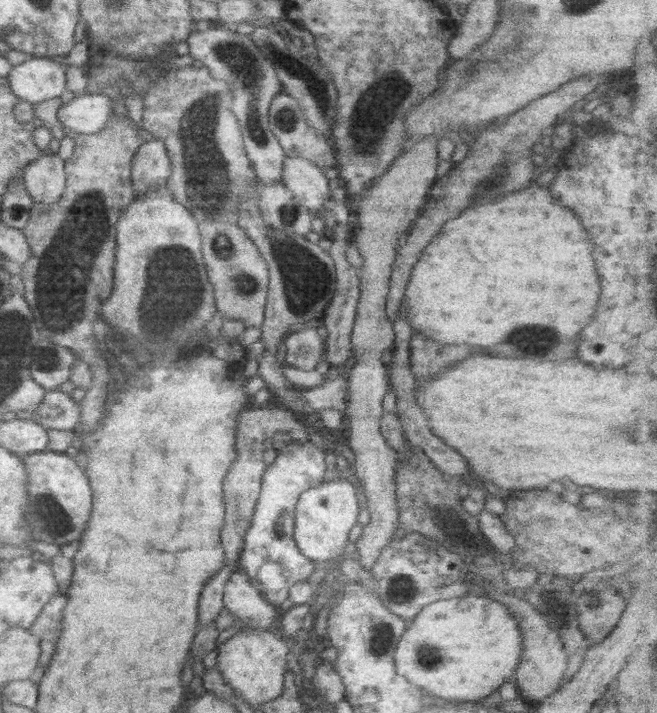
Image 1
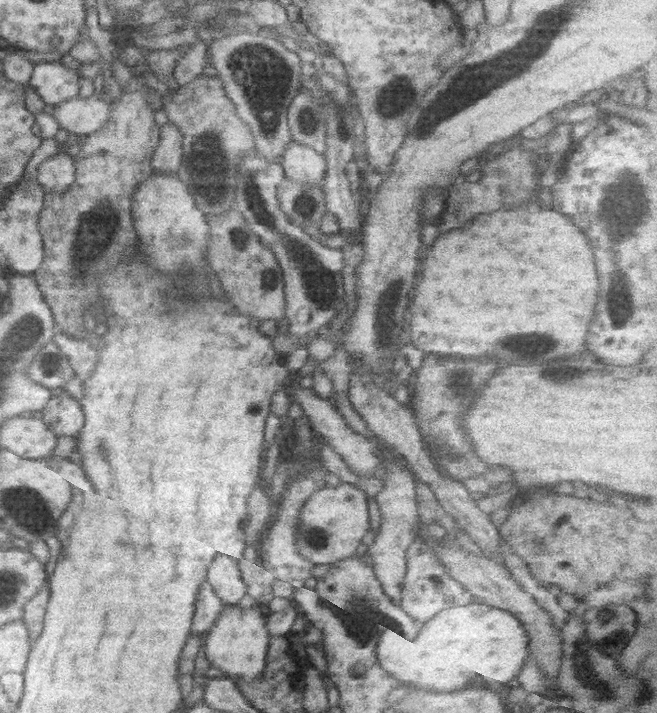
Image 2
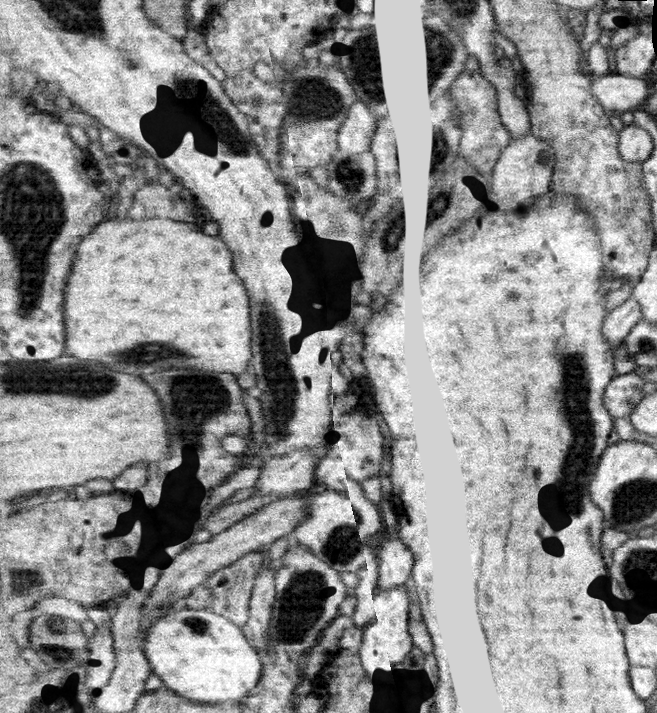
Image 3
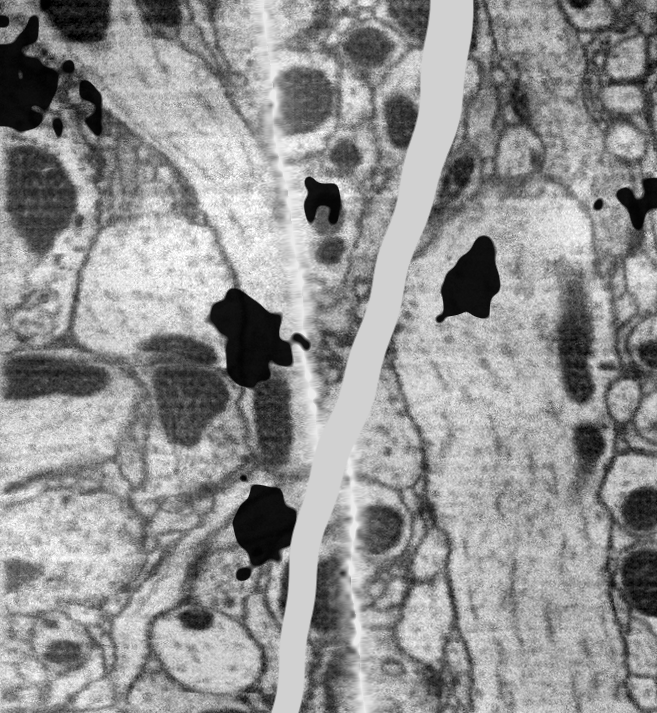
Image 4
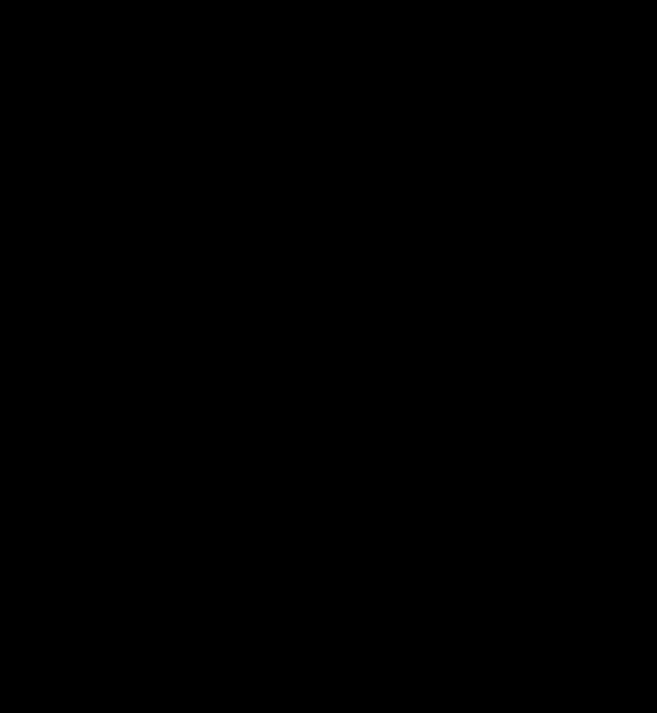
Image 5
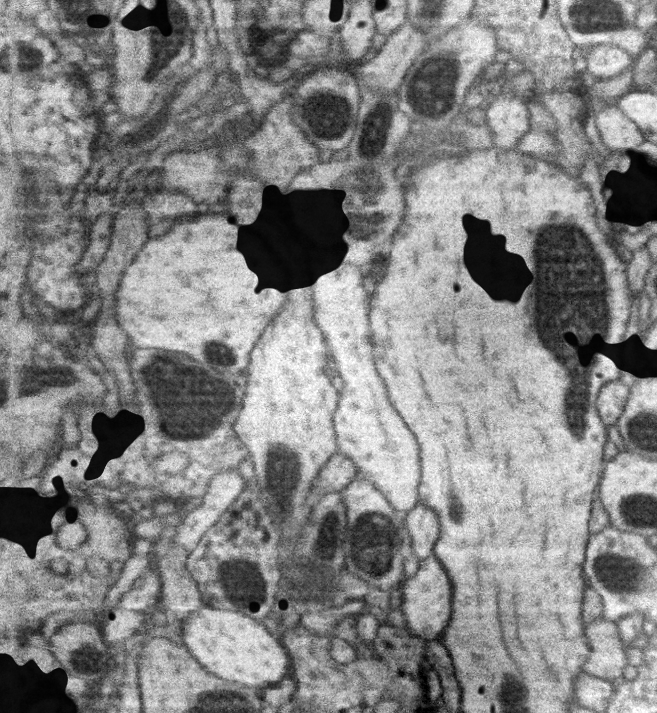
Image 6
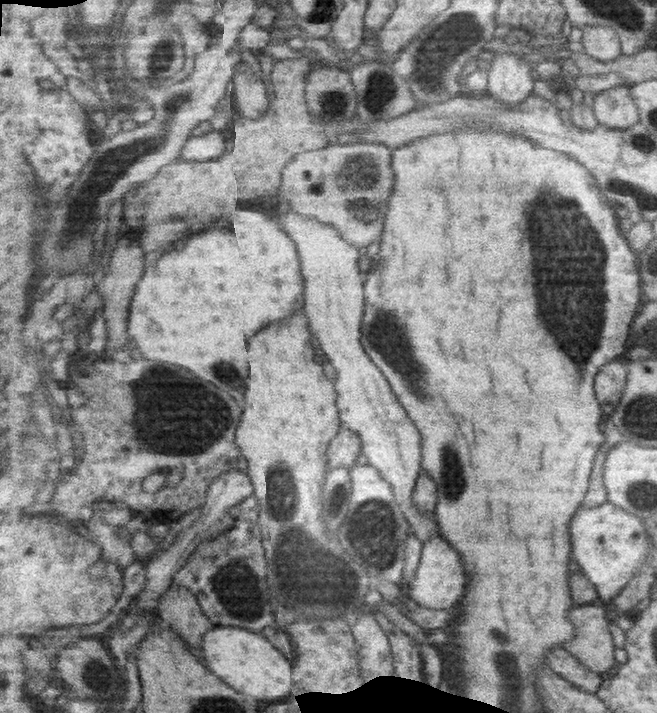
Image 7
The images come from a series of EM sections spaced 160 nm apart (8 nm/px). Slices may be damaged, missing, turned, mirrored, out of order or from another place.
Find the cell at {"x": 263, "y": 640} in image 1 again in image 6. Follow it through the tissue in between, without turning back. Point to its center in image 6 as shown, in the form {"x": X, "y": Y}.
{"x": 428, "y": 597}

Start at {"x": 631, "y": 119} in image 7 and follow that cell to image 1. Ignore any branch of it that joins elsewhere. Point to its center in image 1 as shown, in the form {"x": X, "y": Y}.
{"x": 42, "y": 178}

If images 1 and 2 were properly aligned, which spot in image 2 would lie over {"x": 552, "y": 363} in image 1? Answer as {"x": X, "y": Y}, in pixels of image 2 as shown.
{"x": 565, "y": 369}

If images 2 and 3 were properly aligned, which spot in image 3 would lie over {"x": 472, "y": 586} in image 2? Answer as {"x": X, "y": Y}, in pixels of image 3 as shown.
{"x": 190, "y": 591}

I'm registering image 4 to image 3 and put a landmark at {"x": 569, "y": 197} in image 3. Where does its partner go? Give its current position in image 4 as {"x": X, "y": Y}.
{"x": 558, "y": 204}

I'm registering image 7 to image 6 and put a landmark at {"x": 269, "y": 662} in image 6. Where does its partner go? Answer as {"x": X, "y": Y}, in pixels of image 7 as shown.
{"x": 271, "y": 675}

